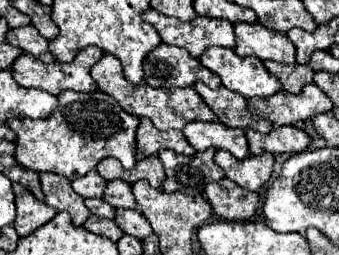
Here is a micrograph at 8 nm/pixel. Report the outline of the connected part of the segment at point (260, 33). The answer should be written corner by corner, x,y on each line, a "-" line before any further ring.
260,22
254,24
236,24
236,48
240,56
256,56
262,62
274,60
282,64
296,64
296,48
286,34
264,28

